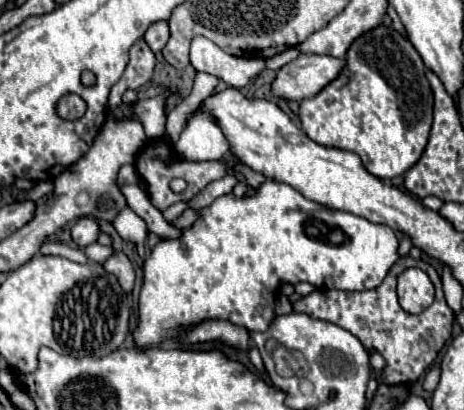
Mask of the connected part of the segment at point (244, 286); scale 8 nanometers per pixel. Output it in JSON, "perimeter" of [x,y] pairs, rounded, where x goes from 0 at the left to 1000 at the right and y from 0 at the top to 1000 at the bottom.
{"perimeter":[[[567,441],[558,456],[550,456],[550,471],[545,476],[524,476],[524,480],[506,480],[502,471],[494,476],[481,476],[481,480],[468,480],[450,505],[438,505],[425,515],[429,529],[425,539],[403,554],[403,559],[390,559],[390,578],[386,583],[347,583],[321,632],[313,637],[308,646],[308,661],[313,661],[313,680],[308,680],[308,724],[300,724],[300,793],[295,802],[287,807],[287,822],[291,822],[291,837],[295,846],[330,846],[356,827],[373,827],[386,817],[386,807],[403,802],[403,798],[416,798],[420,788],[433,788],[438,778],[485,778],[485,783],[498,783],[506,793],[524,793],[532,798],[537,807],[573,807],[584,785],[593,776],[591,749],[595,741],[595,722],[601,690],[644,690],[644,685],[662,685],[662,690],[675,690],[679,700],[688,705],[744,705],[744,710],[778,710],[778,705],[800,705],[800,700],[813,700],[834,661],[851,646],[851,637],[860,632],[860,617],[856,617],[856,602],[860,602],[860,588],[856,588],[856,573],[843,554],[834,549],[813,549],[813,544],[800,544],[782,529],[769,529],[761,520],[744,520],[744,515],[713,515],[705,505],[692,505],[688,495],[670,490],[670,485],[657,485],[640,461],[631,461],[627,451],[614,451],[614,446],[597,446],[597,441]]]}

